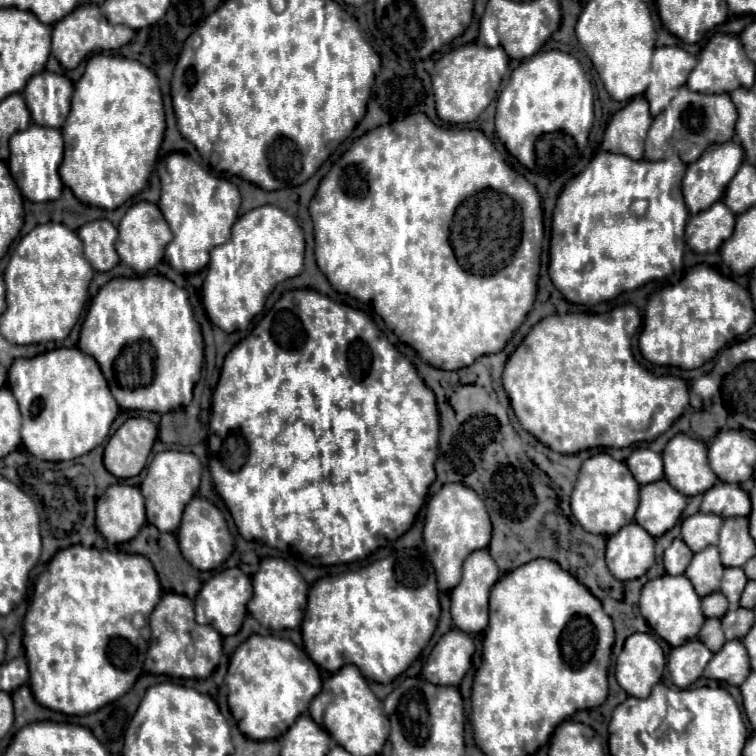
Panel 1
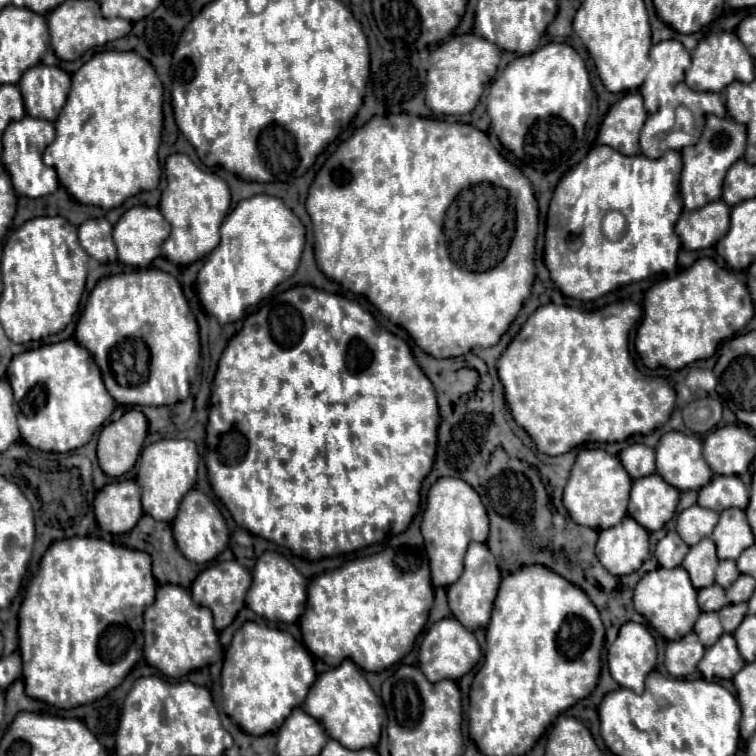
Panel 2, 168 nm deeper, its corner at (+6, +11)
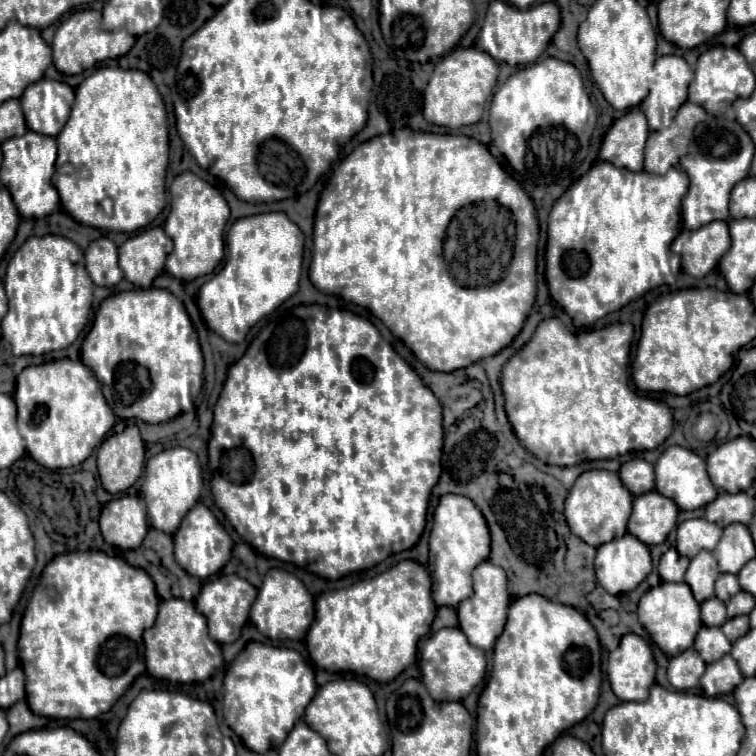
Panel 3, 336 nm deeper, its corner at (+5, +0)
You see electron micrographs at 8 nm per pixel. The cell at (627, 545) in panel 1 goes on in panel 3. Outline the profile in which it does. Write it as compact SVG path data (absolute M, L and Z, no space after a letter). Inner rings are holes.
M625 534L597 548L595 572L599 584L611 594L635 590L652 571L650 549L635 536Z

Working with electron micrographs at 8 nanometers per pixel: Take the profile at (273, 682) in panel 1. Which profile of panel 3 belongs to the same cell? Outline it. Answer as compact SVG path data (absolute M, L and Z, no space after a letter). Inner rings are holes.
M249 642L227 668L223 680L223 720L253 752L279 748L315 696L313 668L297 650Z

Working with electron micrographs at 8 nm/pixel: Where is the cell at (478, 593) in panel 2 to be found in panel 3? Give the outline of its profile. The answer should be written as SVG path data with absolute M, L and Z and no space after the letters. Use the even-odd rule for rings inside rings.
M483 560L475 570L473 570L473 596L463 600L457 606L457 618L459 618L459 628L467 636L471 644L475 644L481 650L491 650L499 632L503 630L505 618L507 618L507 608L509 608L511 596L507 592L507 578L503 568L491 564L489 560Z

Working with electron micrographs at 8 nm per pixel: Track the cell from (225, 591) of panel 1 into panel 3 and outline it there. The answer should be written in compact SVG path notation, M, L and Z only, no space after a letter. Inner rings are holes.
M223 574L217 576L215 580L209 580L203 584L197 600L195 600L195 608L207 618L207 626L209 626L209 636L219 642L219 644L227 644L227 642L235 642L241 636L241 628L249 618L249 608L255 602L255 588L239 578L237 574Z

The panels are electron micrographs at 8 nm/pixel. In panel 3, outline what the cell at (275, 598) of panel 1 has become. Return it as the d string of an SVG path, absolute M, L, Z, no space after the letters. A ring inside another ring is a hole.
M271 568L263 578L255 604L251 606L251 620L257 630L271 640L303 640L313 620L313 602L313 596L297 576L287 570Z

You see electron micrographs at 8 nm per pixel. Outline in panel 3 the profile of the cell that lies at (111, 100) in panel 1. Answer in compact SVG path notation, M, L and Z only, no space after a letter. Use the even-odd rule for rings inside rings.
M103 66L87 76L75 90L75 104L65 128L56 137L57 159L53 184L59 190L61 206L77 222L95 226L101 230L133 232L147 226L165 208L165 172L169 158L169 138L167 138L167 116L161 94L155 82L141 70ZM71 164L73 172L63 174L59 168ZM105 198L113 200L113 214L105 214L101 202Z

